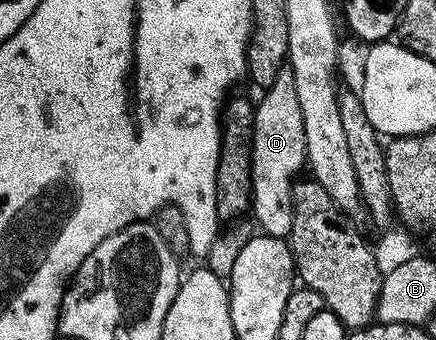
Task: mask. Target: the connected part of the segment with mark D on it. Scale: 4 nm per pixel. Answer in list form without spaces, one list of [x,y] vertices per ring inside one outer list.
[[[285,70],[278,73],[278,81],[263,92],[264,95],[255,104],[254,125],[252,126],[252,206],[251,214],[256,214],[256,223],[261,232],[284,239],[292,228],[292,185],[294,180],[305,170],[306,141],[302,125],[302,105],[298,105],[298,89],[294,89],[292,72]]]

